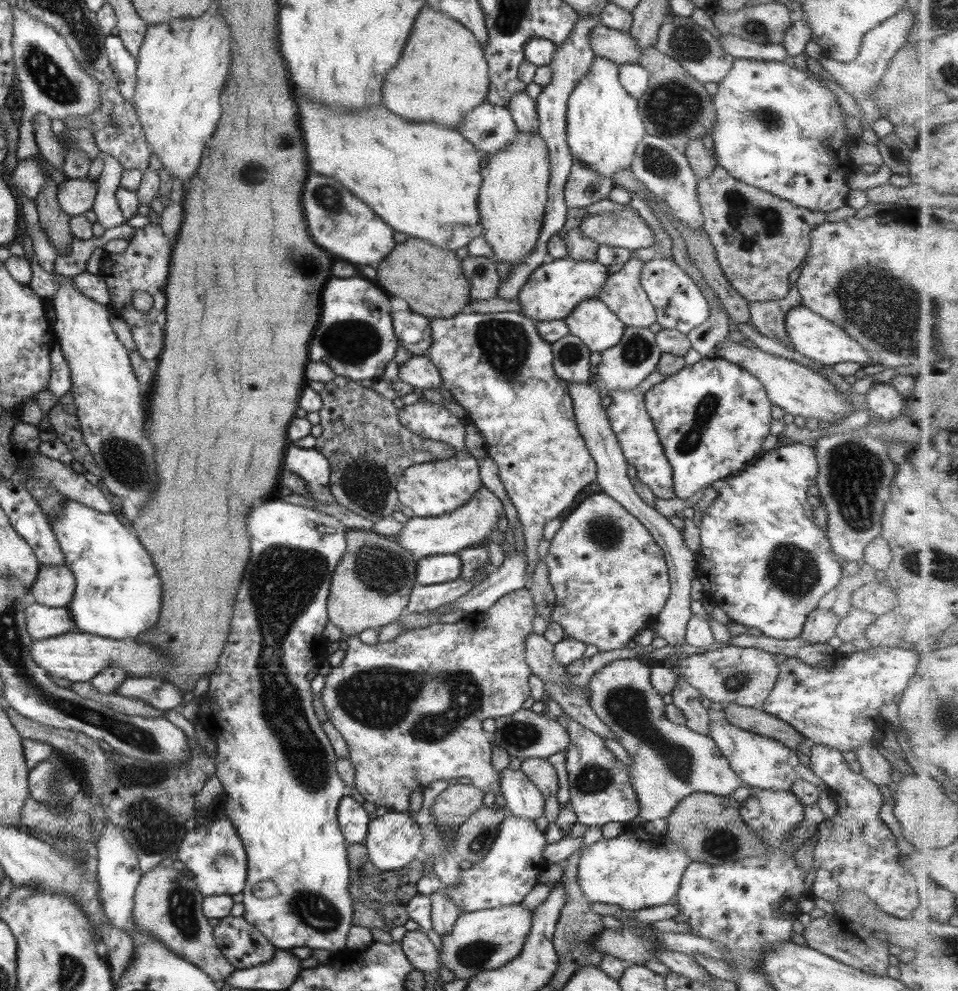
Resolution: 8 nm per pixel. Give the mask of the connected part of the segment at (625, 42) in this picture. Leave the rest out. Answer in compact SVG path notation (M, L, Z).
M597 24L589 32L588 42L594 56L607 58L615 64L633 63L642 56L642 50L627 32Z

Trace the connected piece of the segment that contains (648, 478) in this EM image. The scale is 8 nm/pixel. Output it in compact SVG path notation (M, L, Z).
M655 370L647 374L633 390L612 392L609 395L612 402L603 412L607 416L607 421L616 437L617 443L619 443L626 464L633 466L635 471L637 471L636 477L641 483L647 485L647 488L651 490L655 498L669 500L669 498L675 496L675 492L673 492L672 469L664 456L663 448L661 443L659 443L649 414L645 411L644 406L645 392L659 384L665 377L664 374L659 374Z

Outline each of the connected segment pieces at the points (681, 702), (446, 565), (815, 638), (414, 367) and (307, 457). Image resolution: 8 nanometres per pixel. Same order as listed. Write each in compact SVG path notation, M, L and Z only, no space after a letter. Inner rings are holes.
M676 674L671 691L672 702L685 716L685 726L697 734L709 737L707 709L701 705L702 696L691 685Z
M436 554L418 558L415 562L415 582L427 586L455 581L460 576L460 564L457 554Z
M815 607L803 622L799 637L809 643L827 643L839 621L831 609Z
M427 355L415 356L397 366L397 377L411 387L423 390L439 390L442 388L441 375Z
M288 444L283 458L283 468L305 480L313 499L323 498L325 506L336 504L335 498L328 492L328 461L314 448L301 449Z

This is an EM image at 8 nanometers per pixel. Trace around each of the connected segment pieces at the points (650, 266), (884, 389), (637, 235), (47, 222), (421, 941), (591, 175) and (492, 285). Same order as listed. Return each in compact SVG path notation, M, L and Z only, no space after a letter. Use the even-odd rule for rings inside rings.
M655 254L653 259L644 262L641 267L640 285L653 305L655 322L662 329L673 329L687 334L709 316L709 305L705 297L701 295L701 291L697 289L697 285L691 281L689 275L675 264L672 258Z
M875 382L864 395L866 410L882 420L891 421L903 414L904 400L889 383Z
M631 207L617 209L613 214L587 216L579 224L583 235L598 245L611 245L627 250L651 248L655 237L651 229Z
M38 151L30 152L27 155L30 155L39 163L39 167L41 167L41 171L45 175L46 182L41 193L34 198L36 212L38 213L37 226L47 236L49 244L55 246L57 255L65 256L69 254L71 250L69 244L75 238L69 230L70 216L65 214L59 208L59 204L57 204L56 192L59 189L59 181Z
M421 930L406 931L398 944L413 969L431 973L440 966L436 949Z
M573 161L563 191L565 205L571 208L586 208L589 204L608 198L615 187L609 177L599 175L579 161Z
M470 256L460 260L460 266L467 283L469 283L470 300L491 300L499 288L499 276L495 262L484 256Z

